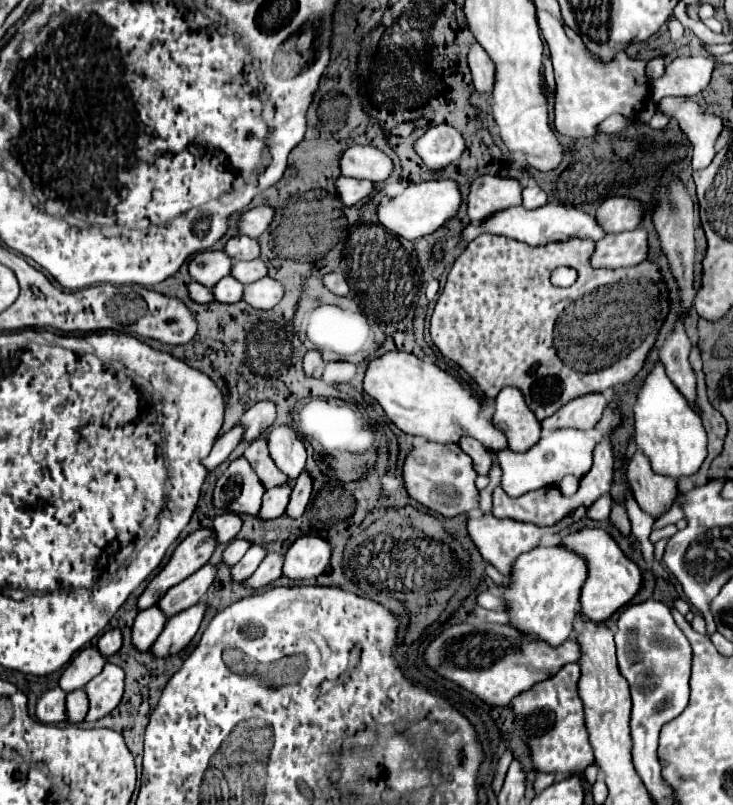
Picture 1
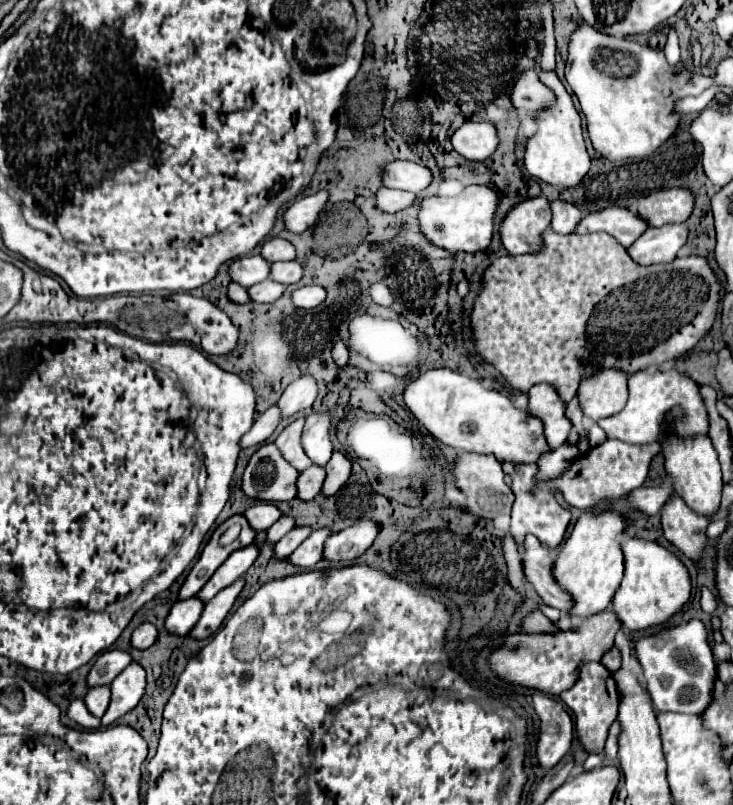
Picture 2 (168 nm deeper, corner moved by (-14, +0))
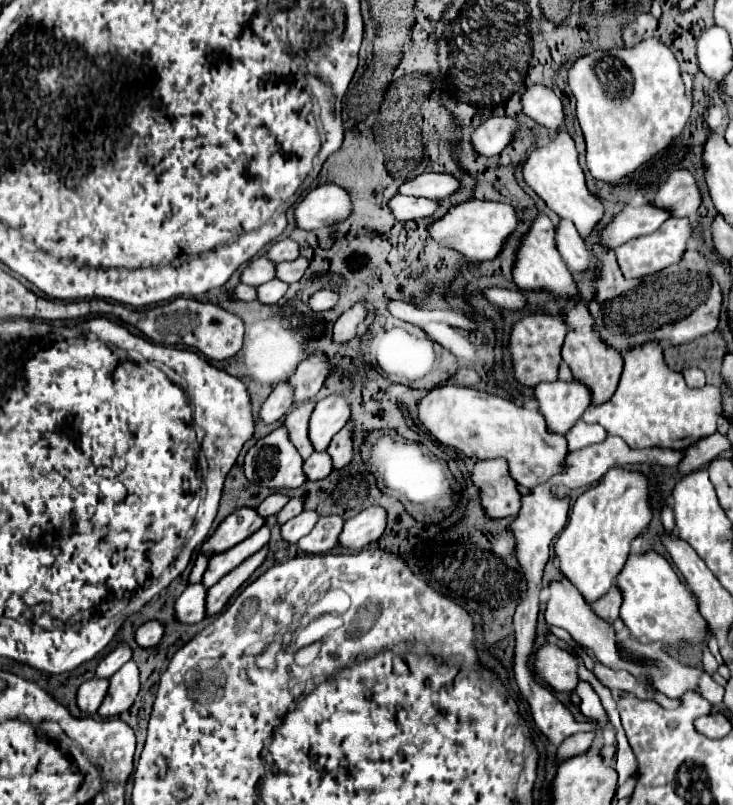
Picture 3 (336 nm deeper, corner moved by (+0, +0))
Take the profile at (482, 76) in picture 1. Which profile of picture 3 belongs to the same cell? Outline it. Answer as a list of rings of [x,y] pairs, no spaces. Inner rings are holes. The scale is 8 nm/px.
[[[542,85],[530,87],[526,95],[522,95],[522,109],[528,117],[532,117],[536,123],[544,125],[552,133],[556,133],[564,125],[562,103],[548,87]]]

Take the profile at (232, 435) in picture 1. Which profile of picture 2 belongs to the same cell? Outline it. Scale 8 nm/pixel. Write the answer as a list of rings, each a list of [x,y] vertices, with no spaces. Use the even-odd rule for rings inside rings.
[[[270,407],[266,413],[258,415],[258,419],[250,427],[250,431],[240,439],[240,447],[246,449],[246,447],[264,443],[274,433],[278,423],[280,423],[280,411],[276,411],[276,407]]]

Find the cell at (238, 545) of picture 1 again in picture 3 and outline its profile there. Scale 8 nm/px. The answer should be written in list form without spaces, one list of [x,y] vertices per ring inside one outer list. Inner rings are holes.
[[[292,497],[290,501],[288,501],[288,505],[278,513],[278,521],[280,521],[280,525],[282,523],[286,523],[288,519],[292,519],[292,517],[296,517],[298,513],[302,513],[304,511],[304,497]]]

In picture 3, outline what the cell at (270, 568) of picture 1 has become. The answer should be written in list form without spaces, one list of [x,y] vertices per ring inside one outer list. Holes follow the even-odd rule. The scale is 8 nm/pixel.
[[[330,515],[330,517],[322,517],[318,521],[318,525],[314,527],[314,531],[310,531],[310,535],[302,537],[298,541],[300,551],[304,553],[330,553],[338,549],[338,537],[342,533],[344,527],[344,519]]]

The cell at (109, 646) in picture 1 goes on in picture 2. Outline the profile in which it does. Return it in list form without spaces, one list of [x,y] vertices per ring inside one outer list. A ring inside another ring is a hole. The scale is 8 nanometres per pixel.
[[[142,623],[140,627],[134,629],[130,637],[130,645],[134,649],[148,649],[156,641],[156,635],[158,635],[158,629],[152,623]]]

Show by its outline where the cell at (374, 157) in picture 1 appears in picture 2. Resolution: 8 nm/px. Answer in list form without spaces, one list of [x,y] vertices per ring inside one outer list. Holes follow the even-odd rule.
[[[392,161],[382,167],[382,185],[420,193],[432,181],[430,169],[414,161]]]

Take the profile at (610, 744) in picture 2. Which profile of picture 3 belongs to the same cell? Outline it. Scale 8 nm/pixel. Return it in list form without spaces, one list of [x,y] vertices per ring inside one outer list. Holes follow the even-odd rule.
[[[580,681],[578,687],[576,687],[576,693],[578,693],[580,701],[582,701],[582,703],[580,703],[580,711],[582,711],[586,717],[590,717],[590,719],[594,719],[594,721],[606,717],[606,711],[604,711],[604,707],[602,707],[598,695],[596,695],[594,689],[590,687],[590,683]]]

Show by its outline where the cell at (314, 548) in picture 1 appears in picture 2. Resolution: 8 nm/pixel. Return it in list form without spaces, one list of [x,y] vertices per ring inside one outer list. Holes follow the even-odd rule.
[[[358,521],[348,529],[332,533],[324,541],[322,559],[334,563],[350,563],[358,559],[376,539],[378,525],[374,521]]]

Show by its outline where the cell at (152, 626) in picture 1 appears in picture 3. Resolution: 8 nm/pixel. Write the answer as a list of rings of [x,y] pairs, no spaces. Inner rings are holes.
[[[202,583],[188,585],[176,601],[176,617],[180,623],[200,623],[206,617],[206,591]]]

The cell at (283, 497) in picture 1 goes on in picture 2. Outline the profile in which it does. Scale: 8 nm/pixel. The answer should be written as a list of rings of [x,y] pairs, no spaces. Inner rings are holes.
[[[308,467],[308,471],[302,471],[296,479],[296,499],[314,499],[320,493],[320,483],[324,481],[324,467]]]

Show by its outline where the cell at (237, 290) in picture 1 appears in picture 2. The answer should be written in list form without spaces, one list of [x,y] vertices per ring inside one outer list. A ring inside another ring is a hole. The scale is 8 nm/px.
[[[266,279],[262,283],[256,283],[256,285],[248,287],[246,291],[248,291],[250,299],[256,301],[256,303],[272,303],[272,301],[276,301],[284,293],[284,289],[286,289],[286,285],[280,285],[276,281]]]

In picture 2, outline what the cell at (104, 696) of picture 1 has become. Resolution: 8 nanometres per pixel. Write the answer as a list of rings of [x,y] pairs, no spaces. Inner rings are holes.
[[[130,663],[112,683],[112,699],[110,699],[110,707],[102,717],[102,725],[112,725],[116,719],[120,719],[122,715],[126,715],[128,711],[132,711],[138,701],[144,695],[144,687],[146,687],[146,671],[138,665],[138,663]]]

